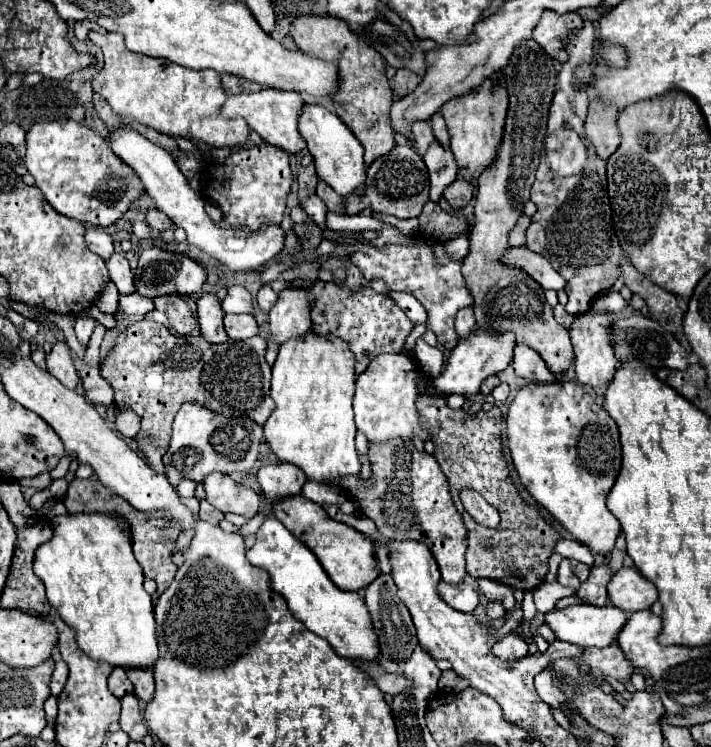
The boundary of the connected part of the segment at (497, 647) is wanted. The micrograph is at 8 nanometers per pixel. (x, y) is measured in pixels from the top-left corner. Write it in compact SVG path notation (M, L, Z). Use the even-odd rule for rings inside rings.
M510 632L508 636L504 636L502 640L496 640L492 644L492 652L500 658L500 660L520 660L528 654L528 644L516 634L516 632Z

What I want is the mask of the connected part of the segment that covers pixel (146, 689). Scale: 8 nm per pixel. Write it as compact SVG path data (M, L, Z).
M128 670L128 678L134 684L134 694L142 702L150 702L154 692L154 670Z

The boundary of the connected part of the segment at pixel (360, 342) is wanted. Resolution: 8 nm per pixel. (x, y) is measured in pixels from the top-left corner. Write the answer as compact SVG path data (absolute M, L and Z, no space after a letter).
M316 280L310 290L316 296L316 304L312 308L312 330L320 336L334 334L346 340L356 356L356 374L362 374L380 352L400 352L414 328L412 320L388 294L378 294L372 288L346 294L332 282Z

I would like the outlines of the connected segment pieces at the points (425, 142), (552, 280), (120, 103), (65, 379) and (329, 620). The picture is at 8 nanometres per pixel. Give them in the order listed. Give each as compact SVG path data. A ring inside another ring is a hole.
M416 122L412 126L412 132L414 132L414 148L416 148L416 152L420 156L424 156L426 150L428 150L428 146L436 140L434 134L432 134L432 130L430 130L430 122Z
M508 248L504 252L504 262L508 262L508 266L520 266L520 270L532 276L542 288L552 288L556 292L566 288L566 280L550 266L550 262L528 248Z
M90 32L90 40L104 52L104 68L94 76L94 92L104 96L108 104L154 130L170 132L178 138L204 140L216 148L230 146L238 148L248 138L248 124L240 118L224 120L220 108L226 102L226 90L220 82L220 74L214 70L190 70L168 60L148 58L134 54L124 46L122 34L98 34Z
M56 342L52 346L52 350L46 354L46 368L66 388L70 388L70 390L76 388L76 384L78 384L80 378L78 378L78 372L74 368L74 364L72 364L68 346L64 342Z
M266 518L256 534L254 548L248 550L248 560L270 574L272 588L286 598L294 618L300 620L310 632L326 638L338 656L376 662L380 648L376 646L376 632L372 630L372 620L368 618L364 600L358 592L344 592L336 588L314 554L300 540L296 540L284 524L276 518Z

